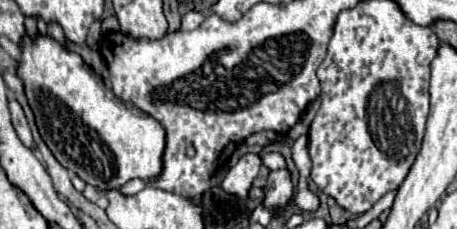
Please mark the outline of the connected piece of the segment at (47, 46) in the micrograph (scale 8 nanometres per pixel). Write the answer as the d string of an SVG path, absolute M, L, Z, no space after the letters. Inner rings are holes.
M24 36L18 74L22 76L26 96L30 108L34 110L36 124L44 142L58 158L58 162L62 162L64 168L76 172L86 184L92 184L104 192L118 190L134 178L152 182L162 174L162 154L166 146L166 132L162 124L156 122L150 114L142 112L138 106L114 96L114 92L102 84L102 80L92 72L88 64L84 64L84 60L78 54L68 52L48 36L38 36L34 42L28 36Z

